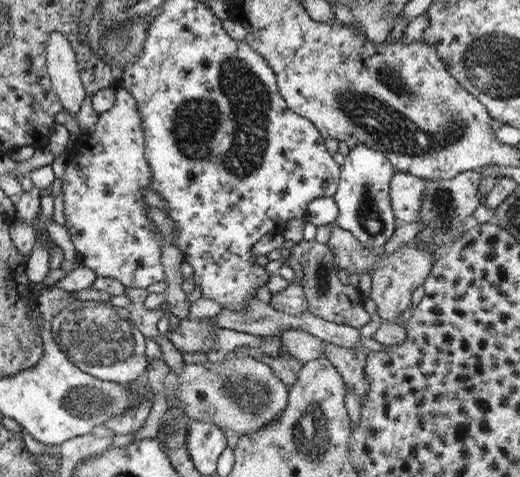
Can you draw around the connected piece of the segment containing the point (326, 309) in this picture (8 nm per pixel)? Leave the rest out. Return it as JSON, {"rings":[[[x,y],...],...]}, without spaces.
{"rings":[[[314,240],[303,241],[290,248],[289,258],[286,262],[294,270],[291,282],[301,286],[308,311],[327,322],[347,324],[359,329],[368,326],[369,313],[362,307],[363,298],[357,287],[350,284],[343,285],[337,278],[337,266],[333,255],[325,243]]]}

